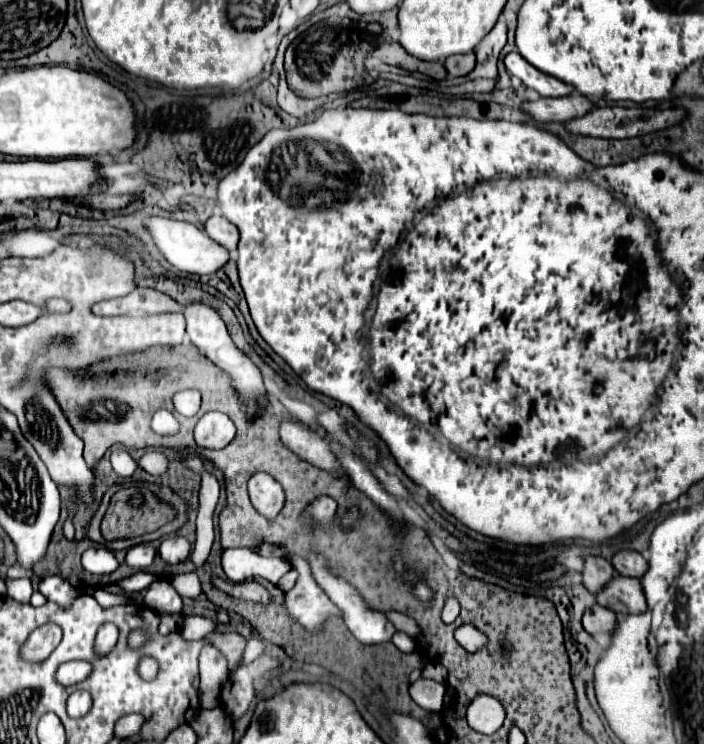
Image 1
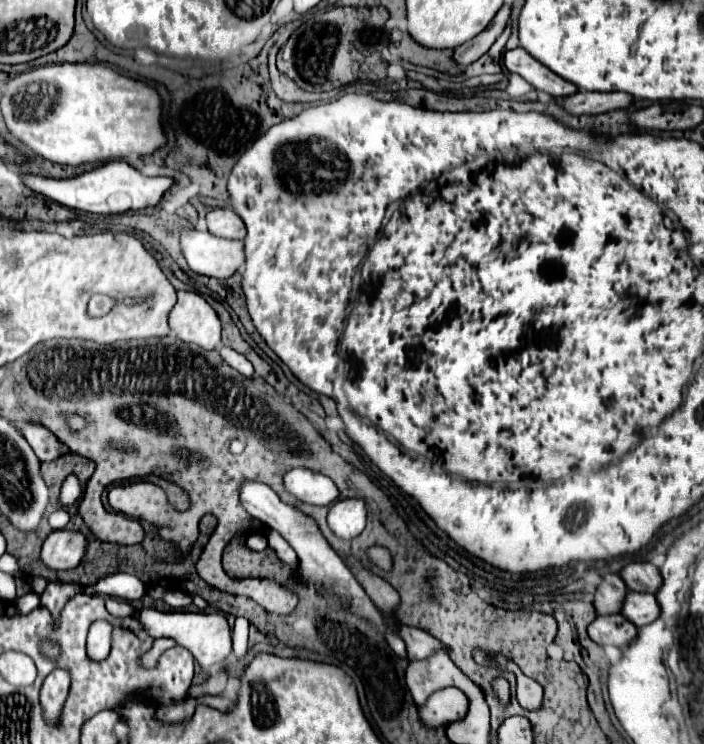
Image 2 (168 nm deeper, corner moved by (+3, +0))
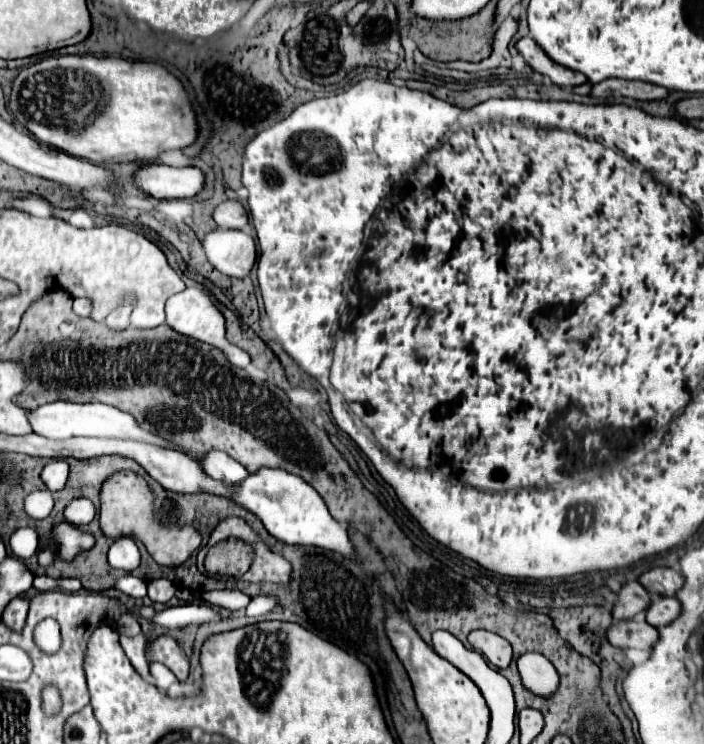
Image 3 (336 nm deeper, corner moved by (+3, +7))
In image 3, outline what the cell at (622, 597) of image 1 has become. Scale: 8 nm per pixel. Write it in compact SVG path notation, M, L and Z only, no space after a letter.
M657 597L647 609L647 623L653 627L665 627L681 615L681 603L675 597Z

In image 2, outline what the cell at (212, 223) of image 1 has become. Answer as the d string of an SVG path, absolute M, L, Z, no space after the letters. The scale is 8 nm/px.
M215 208L207 212L207 226L209 226L209 232L219 238L227 238L227 240L245 238L245 224L233 210Z

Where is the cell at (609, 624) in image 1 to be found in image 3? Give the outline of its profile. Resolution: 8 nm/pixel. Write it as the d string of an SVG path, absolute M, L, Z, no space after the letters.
M629 619L629 621L615 621L607 637L611 645L619 647L633 664L640 664L650 658L659 633L655 627L647 625L645 619L643 621Z

